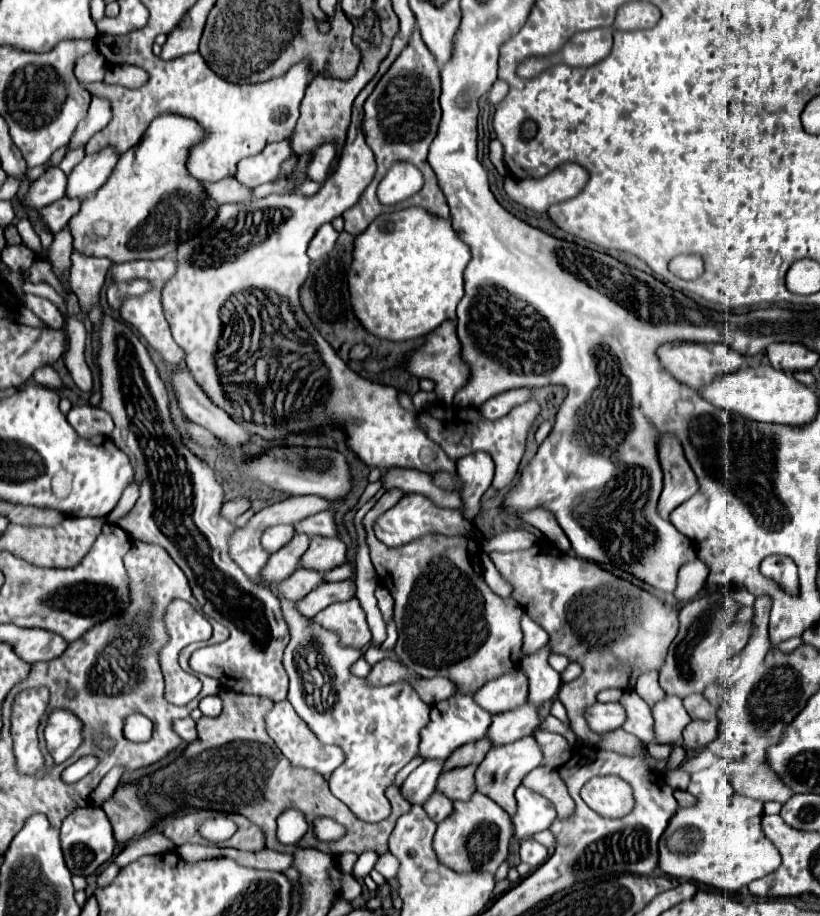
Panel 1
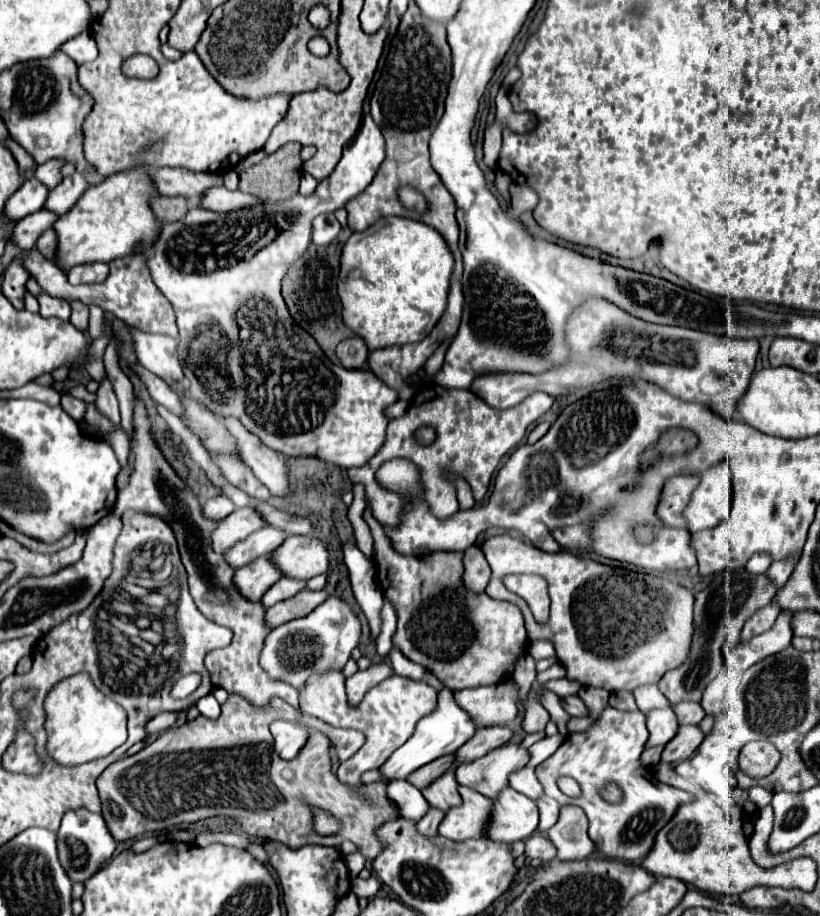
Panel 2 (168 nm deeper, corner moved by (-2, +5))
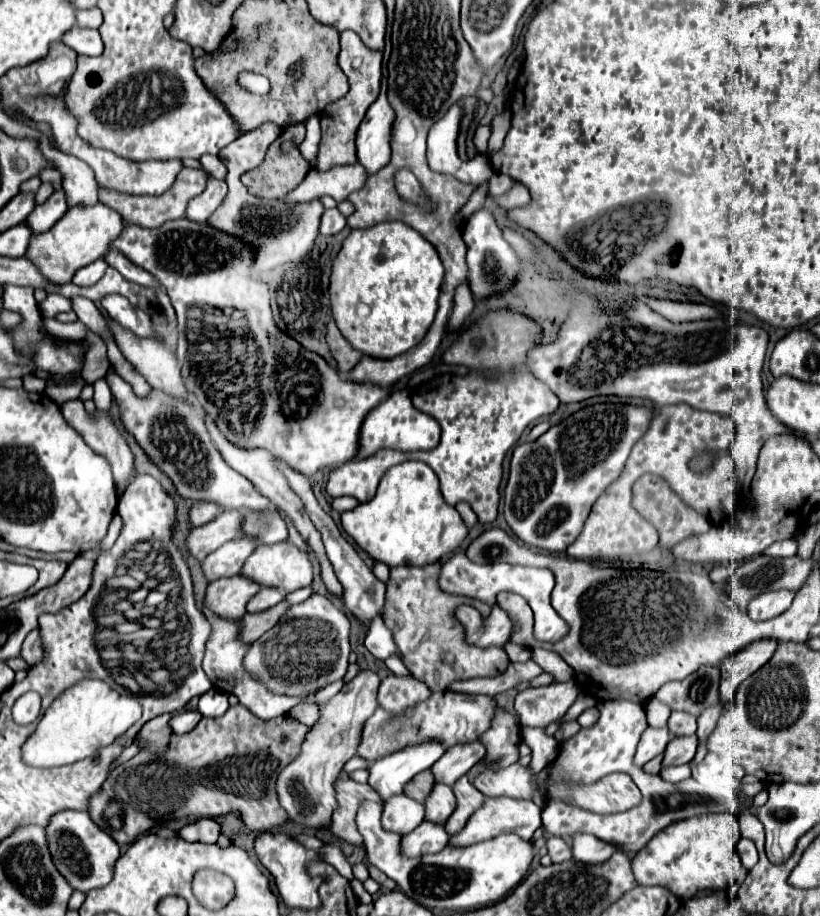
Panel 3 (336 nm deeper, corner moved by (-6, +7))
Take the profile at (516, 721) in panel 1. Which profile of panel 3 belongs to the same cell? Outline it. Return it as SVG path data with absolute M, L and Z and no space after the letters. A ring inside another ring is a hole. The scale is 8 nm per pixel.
M480 741L450 747L450 751L446 751L446 755L438 759L438 763L434 763L432 775L436 783L446 783L452 787L478 761L482 761L482 757L484 757L484 745Z

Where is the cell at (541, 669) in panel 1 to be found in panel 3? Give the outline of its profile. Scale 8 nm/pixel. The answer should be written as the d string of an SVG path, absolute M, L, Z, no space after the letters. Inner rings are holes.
M522 727L522 741L532 749L530 769L534 773L540 773L558 757L558 741L554 737L548 737L544 729Z

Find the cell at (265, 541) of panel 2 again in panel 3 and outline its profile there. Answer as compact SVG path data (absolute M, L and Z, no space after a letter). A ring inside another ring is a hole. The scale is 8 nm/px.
M240 537L240 539L232 539L230 543L224 543L222 547L218 547L218 551L210 553L202 561L204 577L208 581L214 581L214 579L238 575L244 561L256 547L258 547L258 541L250 537Z

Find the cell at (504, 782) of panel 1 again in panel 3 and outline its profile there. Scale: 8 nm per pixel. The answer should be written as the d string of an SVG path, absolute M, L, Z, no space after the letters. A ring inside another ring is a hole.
M520 763L504 769L504 771L490 771L484 769L478 773L474 787L484 793L486 797L512 797L512 799L526 799L532 801L534 773Z

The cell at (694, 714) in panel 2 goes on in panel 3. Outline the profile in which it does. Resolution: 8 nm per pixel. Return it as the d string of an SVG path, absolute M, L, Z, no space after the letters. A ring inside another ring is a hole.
M674 711L668 719L668 731L674 737L684 737L684 735L694 735L696 733L696 717L684 711Z

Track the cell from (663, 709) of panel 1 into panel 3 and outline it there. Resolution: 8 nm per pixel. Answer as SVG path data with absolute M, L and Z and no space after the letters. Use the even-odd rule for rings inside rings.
M648 727L642 733L642 739L638 743L638 751L636 751L636 757L634 757L636 765L644 767L646 761L650 761L650 759L658 757L660 753L664 753L664 749L666 749L666 745L668 745L670 739L672 737L670 737L670 733L668 733L666 727L664 729L650 729Z

